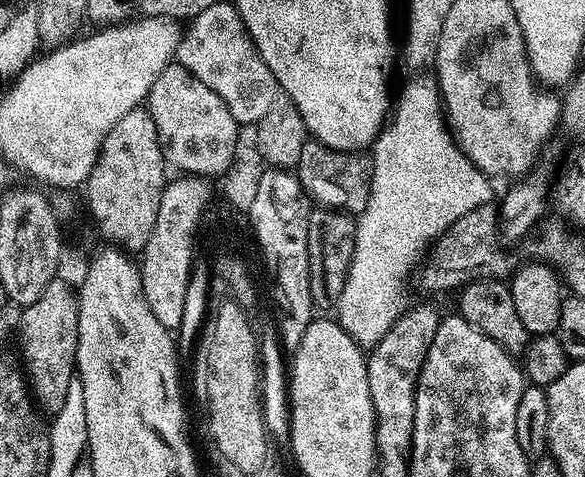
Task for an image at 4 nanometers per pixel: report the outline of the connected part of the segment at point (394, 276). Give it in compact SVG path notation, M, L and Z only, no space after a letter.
M426 72L415 73L412 77L399 94L397 91L392 113L374 140L368 204L356 218L352 264L348 268L342 298L336 307L337 321L366 348L380 341L384 332L388 332L388 328L392 328L392 324L396 324L399 316L408 309L406 273L410 266L417 267L434 241L445 230L452 228L460 216L472 212L472 208L489 206L495 201L494 190L490 187L491 179L474 167L454 141L442 105L442 91L438 89L437 77L430 75L429 78Z

